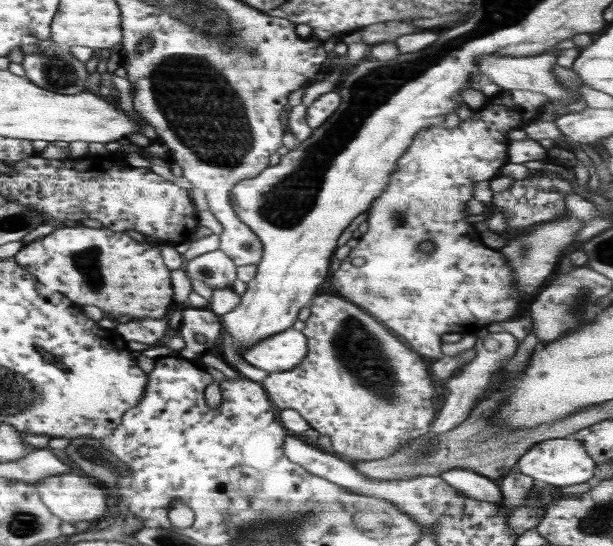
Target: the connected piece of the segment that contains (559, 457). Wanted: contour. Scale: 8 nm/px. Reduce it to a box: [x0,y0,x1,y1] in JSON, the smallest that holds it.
[515,436,595,489]

